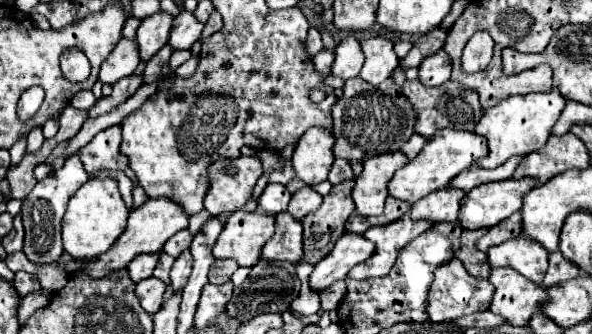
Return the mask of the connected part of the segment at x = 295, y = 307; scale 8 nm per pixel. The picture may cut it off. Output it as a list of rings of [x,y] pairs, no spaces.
[[[306,287],[300,291],[300,297],[290,303],[290,311],[292,313],[294,311],[302,311],[302,309],[304,309],[304,313],[316,313],[316,311],[320,311],[320,297],[314,295],[314,293],[308,293]]]

